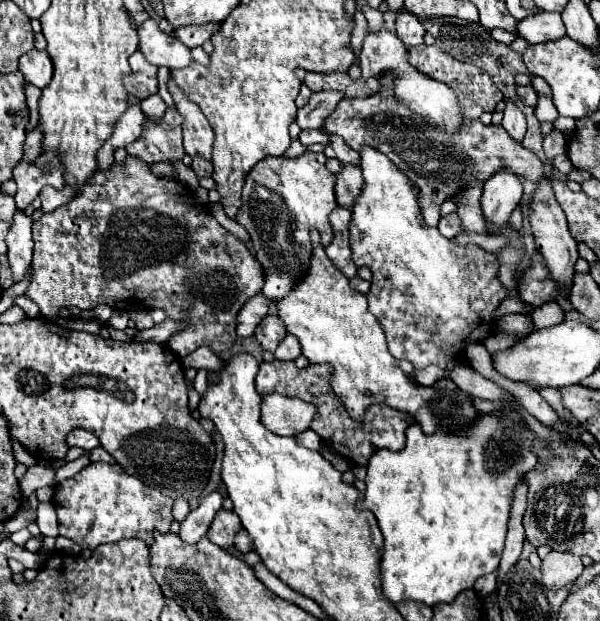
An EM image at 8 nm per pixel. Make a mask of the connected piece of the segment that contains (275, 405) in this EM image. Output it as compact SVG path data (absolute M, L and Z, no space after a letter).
M265 395L261 405L261 421L275 435L299 435L311 429L311 423L317 415L313 403L301 401L299 397L285 395Z

